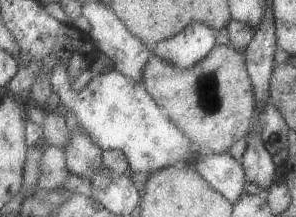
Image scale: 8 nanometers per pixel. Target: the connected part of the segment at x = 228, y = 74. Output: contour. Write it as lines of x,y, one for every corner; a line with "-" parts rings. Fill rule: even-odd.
217,44
204,60
199,61
191,69
183,69
165,61
164,57
153,54
145,67
145,85
153,99
167,109
175,125
200,147
203,151
220,154
227,153
233,143
244,137
247,139
252,131
252,122
256,115
256,90
249,73
245,53
236,51
229,44

